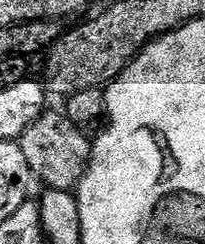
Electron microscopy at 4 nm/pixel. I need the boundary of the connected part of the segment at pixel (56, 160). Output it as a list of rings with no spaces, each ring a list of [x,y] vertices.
[[[48,109],[24,130],[18,142],[22,153],[26,153],[26,165],[30,165],[33,176],[39,182],[41,179],[45,183],[45,188],[75,192],[92,156],[93,140],[87,139],[84,135],[87,134],[76,127],[74,121],[68,119],[67,114],[60,112],[59,115],[58,112]]]

